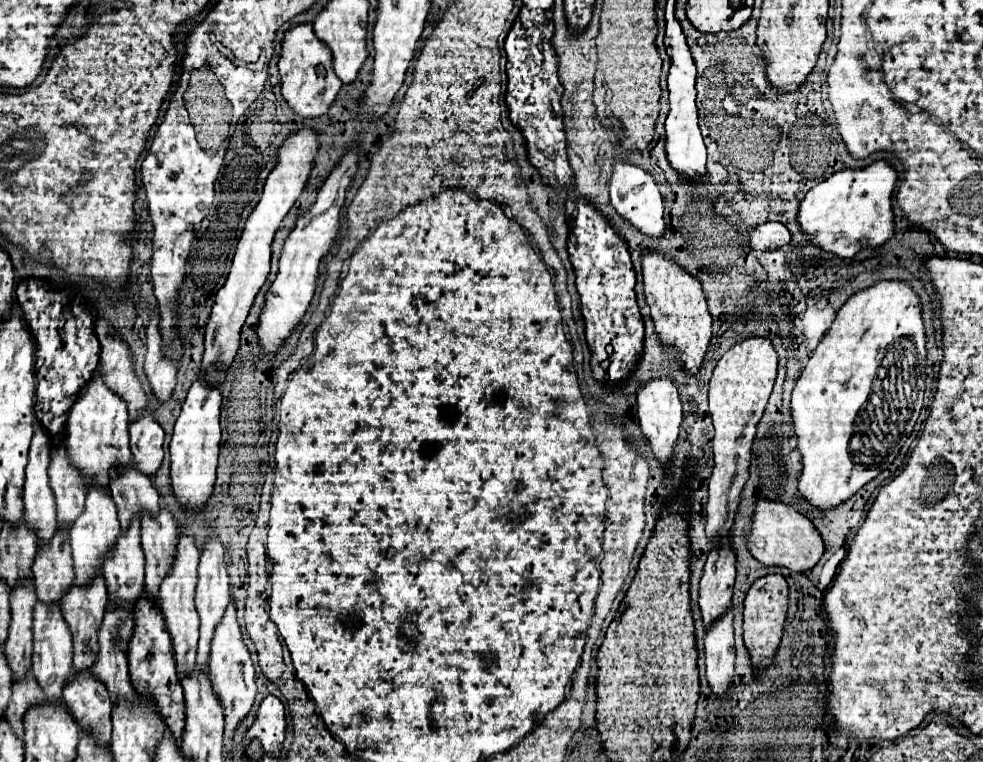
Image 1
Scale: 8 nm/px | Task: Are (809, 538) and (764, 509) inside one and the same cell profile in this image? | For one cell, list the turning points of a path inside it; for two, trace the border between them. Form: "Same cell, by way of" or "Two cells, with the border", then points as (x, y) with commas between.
Same cell, by way of (785, 530)

